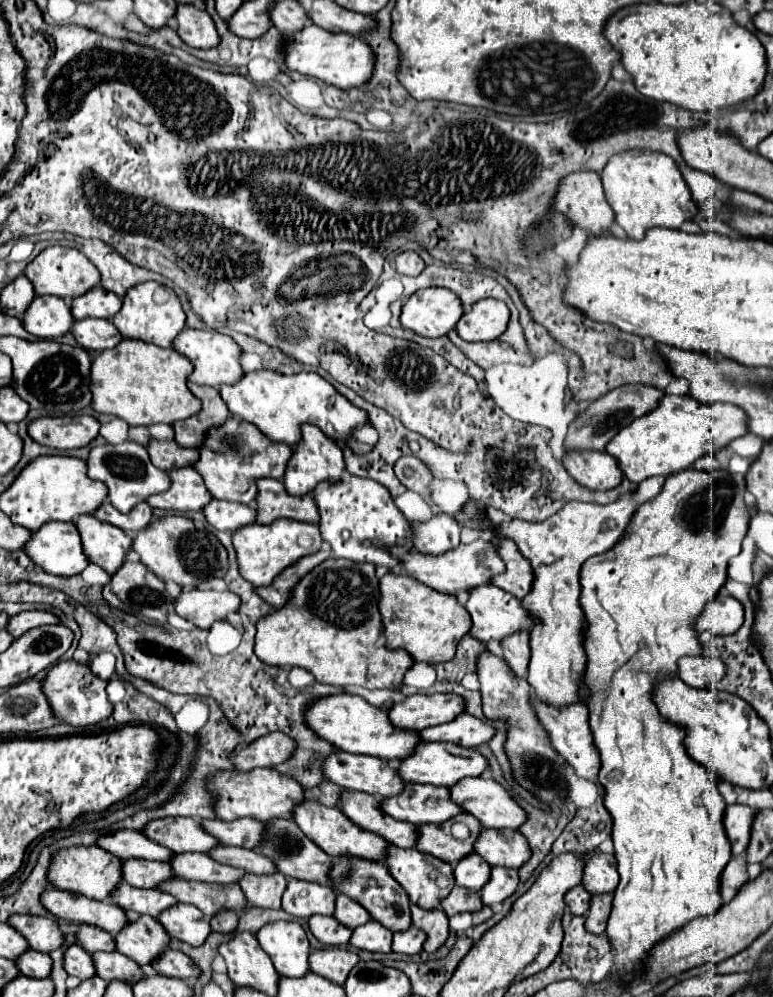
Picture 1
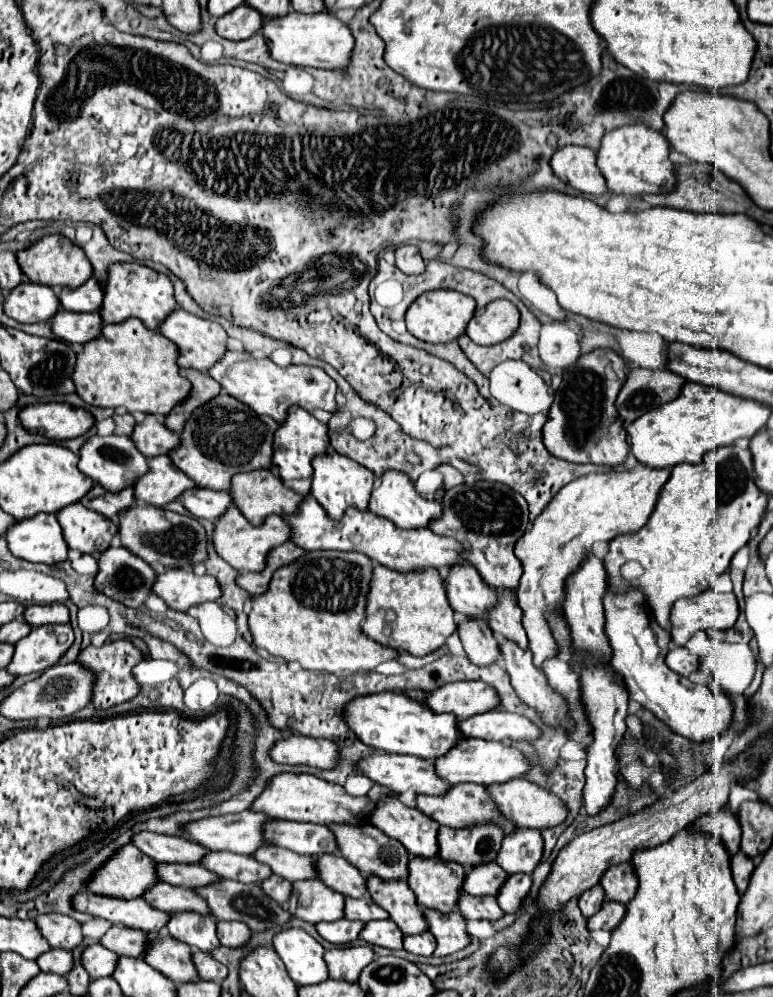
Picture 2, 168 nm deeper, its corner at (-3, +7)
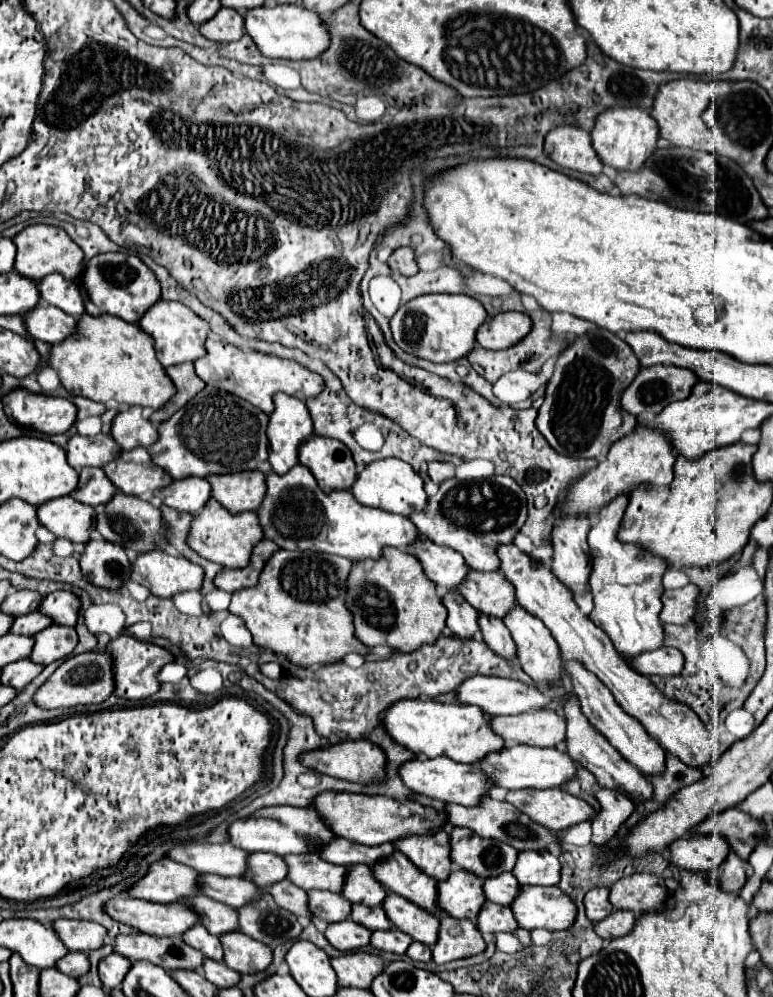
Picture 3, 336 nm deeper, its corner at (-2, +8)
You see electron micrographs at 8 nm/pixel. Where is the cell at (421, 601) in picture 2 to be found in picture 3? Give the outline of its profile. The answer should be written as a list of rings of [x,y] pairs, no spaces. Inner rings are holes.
[[[385,547],[381,559],[377,559],[377,561],[365,559],[365,561],[355,563],[347,581],[349,581],[347,583],[347,605],[355,617],[355,635],[367,647],[387,645],[399,653],[411,653],[411,651],[417,651],[421,645],[435,643],[441,637],[441,633],[445,629],[447,609],[445,609],[443,601],[439,599],[435,585],[425,575],[421,561],[413,559],[413,555],[409,555],[405,551],[397,551],[393,547]]]

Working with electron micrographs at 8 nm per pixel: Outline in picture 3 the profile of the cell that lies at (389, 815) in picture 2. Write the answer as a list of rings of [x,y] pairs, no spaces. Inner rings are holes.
[[[437,831],[437,835],[409,835],[409,839],[397,839],[393,847],[405,853],[415,867],[437,881],[447,879],[451,873],[449,835],[445,831]]]

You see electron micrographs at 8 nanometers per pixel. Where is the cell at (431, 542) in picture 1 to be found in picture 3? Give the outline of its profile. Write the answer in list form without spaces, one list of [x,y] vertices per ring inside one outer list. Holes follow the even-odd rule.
[[[381,459],[381,461],[369,463],[359,473],[357,483],[353,485],[351,493],[367,507],[379,507],[379,509],[385,509],[389,513],[397,513],[403,517],[423,511],[425,503],[429,501],[429,497],[423,489],[423,479],[419,477],[419,473],[415,473],[409,463],[399,461],[399,459]]]

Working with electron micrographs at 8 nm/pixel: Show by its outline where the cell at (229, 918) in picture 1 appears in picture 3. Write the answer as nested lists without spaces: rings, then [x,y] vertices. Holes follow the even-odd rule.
[[[231,931],[219,939],[225,949],[225,965],[237,973],[263,971],[271,963],[271,949],[249,939],[241,931]]]

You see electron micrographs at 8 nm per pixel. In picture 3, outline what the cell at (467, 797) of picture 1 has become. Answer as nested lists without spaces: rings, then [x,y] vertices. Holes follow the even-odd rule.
[[[561,789],[509,791],[505,801],[525,811],[525,815],[533,819],[533,823],[541,823],[551,831],[563,831],[593,817],[593,809],[585,801]]]

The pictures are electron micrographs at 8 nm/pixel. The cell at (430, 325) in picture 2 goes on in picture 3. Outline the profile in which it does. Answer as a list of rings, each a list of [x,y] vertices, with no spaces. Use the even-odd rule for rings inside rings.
[[[421,295],[397,309],[391,317],[391,331],[403,351],[445,363],[465,357],[475,347],[475,331],[485,319],[487,313],[483,305],[469,295]]]

